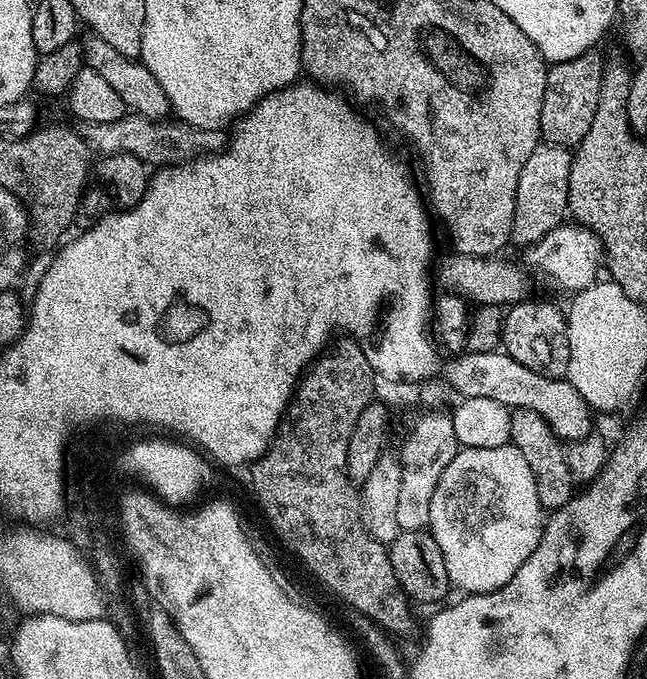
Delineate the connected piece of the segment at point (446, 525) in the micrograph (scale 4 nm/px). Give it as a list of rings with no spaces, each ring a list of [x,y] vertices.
[[[509,442],[493,449],[461,447],[457,451],[450,466],[442,470],[438,486],[434,486],[427,531],[431,532],[445,559],[451,587],[456,590],[461,588],[464,594],[483,594],[506,586],[506,582],[518,574],[518,566],[522,566],[522,562],[534,554],[544,533],[545,523],[546,509],[538,502],[534,474],[526,458],[522,458],[522,450]]]

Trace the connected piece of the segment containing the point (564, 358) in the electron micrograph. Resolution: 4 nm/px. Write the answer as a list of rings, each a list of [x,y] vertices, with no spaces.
[[[535,298],[511,305],[504,313],[502,348],[511,360],[522,362],[522,366],[534,370],[534,374],[542,374],[555,380],[567,377],[570,366],[570,334],[565,309],[548,300]]]

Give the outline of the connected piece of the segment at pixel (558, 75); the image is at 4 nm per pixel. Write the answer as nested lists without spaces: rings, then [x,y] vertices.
[[[596,50],[584,52],[578,58],[549,67],[540,119],[540,135],[547,143],[576,146],[586,130],[590,130],[590,122],[594,122],[594,112],[598,110],[598,98],[602,94],[606,63],[605,57],[600,57],[598,53]]]

